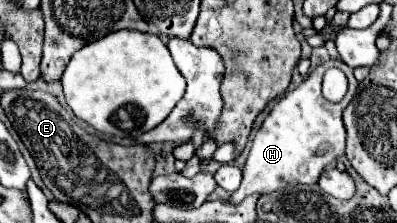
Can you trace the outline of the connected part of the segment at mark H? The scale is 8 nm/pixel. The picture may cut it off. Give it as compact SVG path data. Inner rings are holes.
M328 60L320 64L316 70L312 70L296 90L286 92L276 102L274 110L270 110L264 124L258 128L250 154L242 168L242 184L236 192L230 194L226 202L240 204L244 198L252 194L262 196L262 194L270 194L272 190L280 190L288 184L318 182L322 168L344 156L346 128L342 122L342 112L346 110L348 102L354 98L356 88L358 88L358 80L354 78L354 70L346 66L342 60ZM330 66L338 66L348 76L350 82L346 98L338 104L322 98L322 76Z

